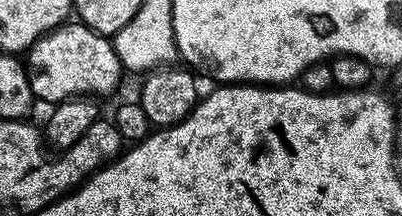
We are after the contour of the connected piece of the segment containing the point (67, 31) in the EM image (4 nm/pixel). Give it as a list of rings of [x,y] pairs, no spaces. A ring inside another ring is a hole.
[[[63,23],[30,46],[24,57],[26,78],[39,102],[57,103],[69,97],[93,95],[103,99],[122,81],[124,70],[113,40],[81,23]]]

